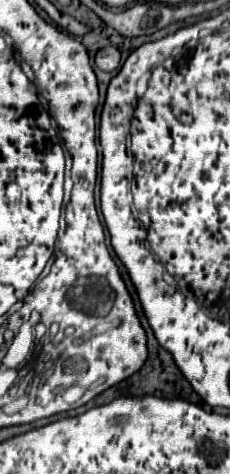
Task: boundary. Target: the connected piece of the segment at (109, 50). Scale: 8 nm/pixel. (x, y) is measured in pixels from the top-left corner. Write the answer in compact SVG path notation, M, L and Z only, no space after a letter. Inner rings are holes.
M103 47L95 55L95 65L103 71L115 71L119 67L119 51L117 47Z

